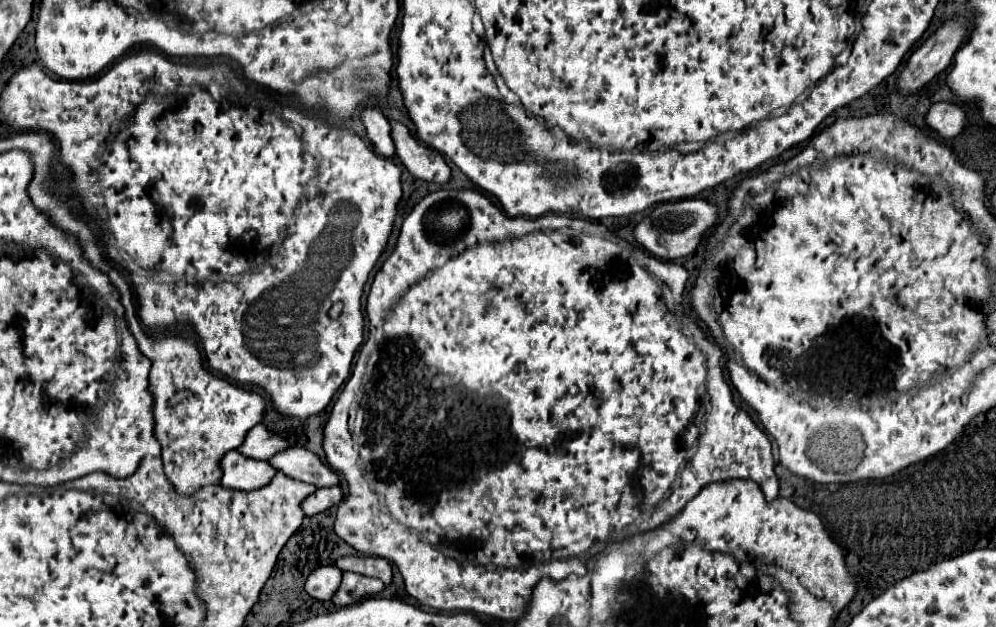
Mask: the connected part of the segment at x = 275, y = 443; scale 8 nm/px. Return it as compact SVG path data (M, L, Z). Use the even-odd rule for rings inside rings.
M255 424L249 432L247 438L243 440L243 446L239 446L237 450L247 456L247 458L255 458L255 460L269 460L275 452L285 450L289 444L277 436L271 434L263 424Z

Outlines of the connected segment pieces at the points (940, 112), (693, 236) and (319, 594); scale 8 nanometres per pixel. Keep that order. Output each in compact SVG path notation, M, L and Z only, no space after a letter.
M937 102L929 108L925 116L925 124L935 130L941 138L955 138L965 124L967 108L963 104Z
M703 198L667 202L667 204L659 204L657 208L653 208L653 212L637 224L635 238L653 256L657 256L661 260L677 260L677 258L691 254L699 246L703 236L717 224L717 218L719 218L717 206Z
M319 566L305 580L305 592L317 600L331 600L341 584L341 570L337 566Z

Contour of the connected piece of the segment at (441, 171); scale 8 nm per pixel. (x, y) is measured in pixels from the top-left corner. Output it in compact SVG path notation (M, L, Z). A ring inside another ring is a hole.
M397 120L389 122L391 122L391 138L395 144L395 154L407 166L407 170L415 178L421 178L425 182L447 184L451 180L451 170L445 164L443 156L437 150L423 146L423 142L415 140L409 134L407 126L403 126L401 122Z

